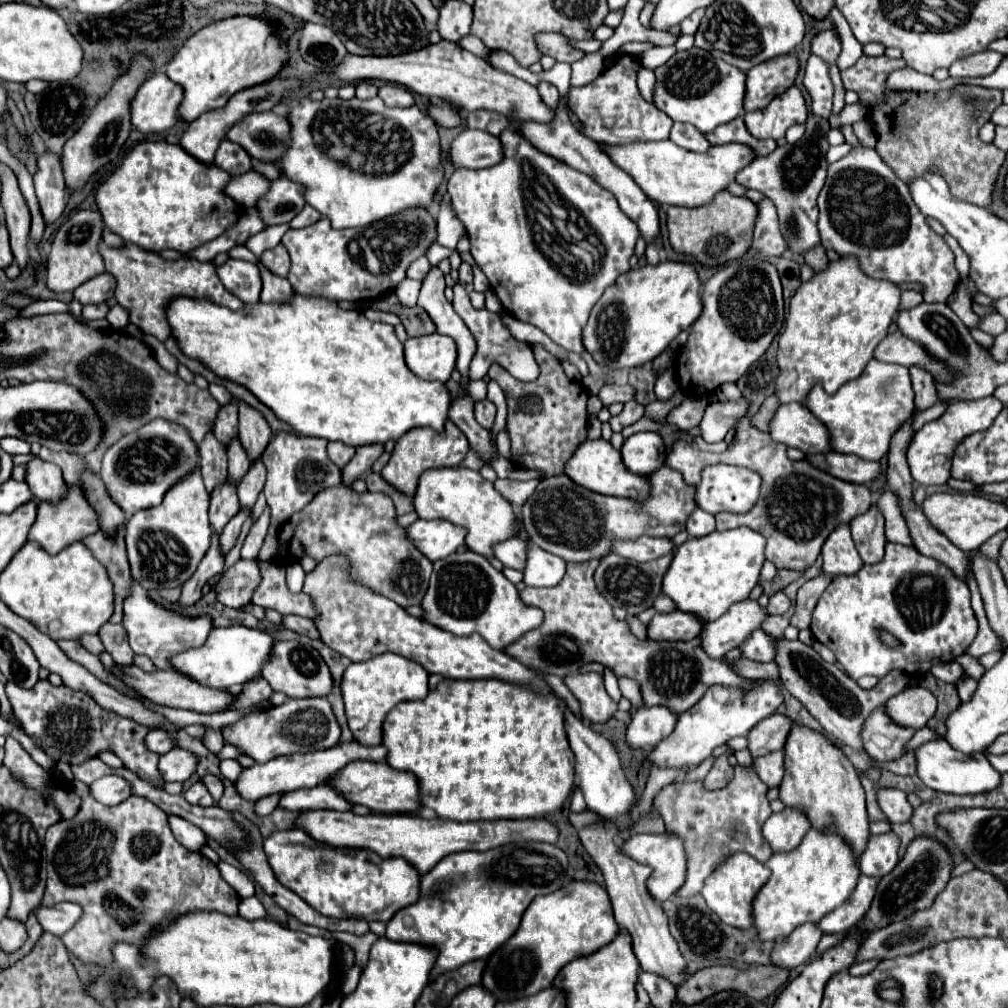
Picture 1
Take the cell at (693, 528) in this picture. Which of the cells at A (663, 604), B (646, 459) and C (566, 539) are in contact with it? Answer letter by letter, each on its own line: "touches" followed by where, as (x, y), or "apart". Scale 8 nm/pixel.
A: apart
B: apart
C: touches (688, 517)

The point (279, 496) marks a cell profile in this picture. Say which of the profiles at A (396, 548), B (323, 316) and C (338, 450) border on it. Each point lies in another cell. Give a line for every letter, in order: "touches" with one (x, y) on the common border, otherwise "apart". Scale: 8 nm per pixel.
A: touches (294, 513)
B: touches (312, 436)
C: touches (330, 459)

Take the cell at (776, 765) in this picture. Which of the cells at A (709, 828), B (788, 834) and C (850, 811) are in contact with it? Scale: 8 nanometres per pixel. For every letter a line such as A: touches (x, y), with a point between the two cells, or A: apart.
A: touches (759, 777)
B: apart
C: touches (783, 767)

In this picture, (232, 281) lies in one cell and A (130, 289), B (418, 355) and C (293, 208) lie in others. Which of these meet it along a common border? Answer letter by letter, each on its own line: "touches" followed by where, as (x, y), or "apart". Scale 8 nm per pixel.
A: touches (223, 284)
B: apart
C: apart

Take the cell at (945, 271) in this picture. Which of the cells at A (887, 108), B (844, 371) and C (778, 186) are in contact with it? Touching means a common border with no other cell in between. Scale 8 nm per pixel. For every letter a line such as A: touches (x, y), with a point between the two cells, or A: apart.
A: touches (889, 166)
B: touches (868, 274)
C: touches (818, 207)

